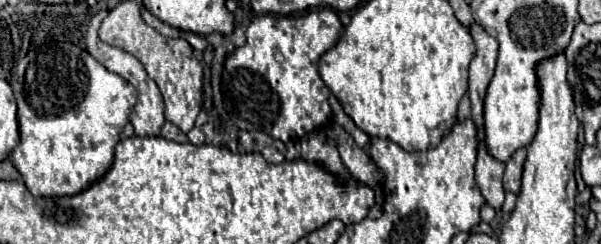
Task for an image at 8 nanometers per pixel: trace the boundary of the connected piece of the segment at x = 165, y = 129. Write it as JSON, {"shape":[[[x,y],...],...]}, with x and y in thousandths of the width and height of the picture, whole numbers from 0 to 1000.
{"shape":[[[276,496],[276,504],[270,512],[266,561],[283,570],[283,578],[293,578],[293,586],[309,586],[309,578],[313,578],[309,545],[303,545],[303,537],[300,537],[300,529],[296,529],[290,504],[283,504],[283,496]]]}

